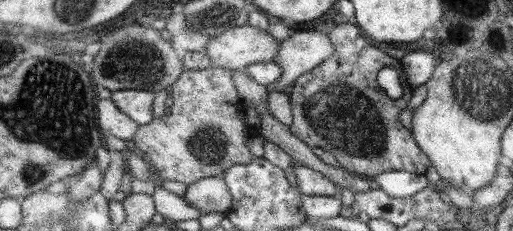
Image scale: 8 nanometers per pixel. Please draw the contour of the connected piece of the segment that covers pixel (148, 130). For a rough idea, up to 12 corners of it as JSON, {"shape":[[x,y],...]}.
{"shape":[[184,69],[131,142],[190,186],[254,156],[233,71]]}

